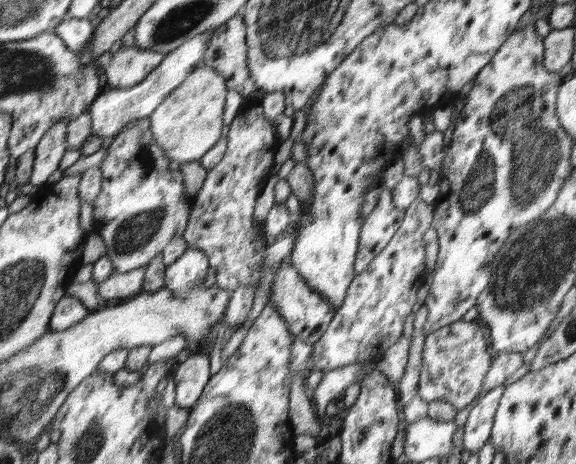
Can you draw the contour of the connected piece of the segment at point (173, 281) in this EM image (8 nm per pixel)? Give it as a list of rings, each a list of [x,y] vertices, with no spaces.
[[[188,247],[181,257],[166,266],[163,287],[173,291],[173,295],[185,297],[192,289],[204,285],[209,266],[202,251]]]

